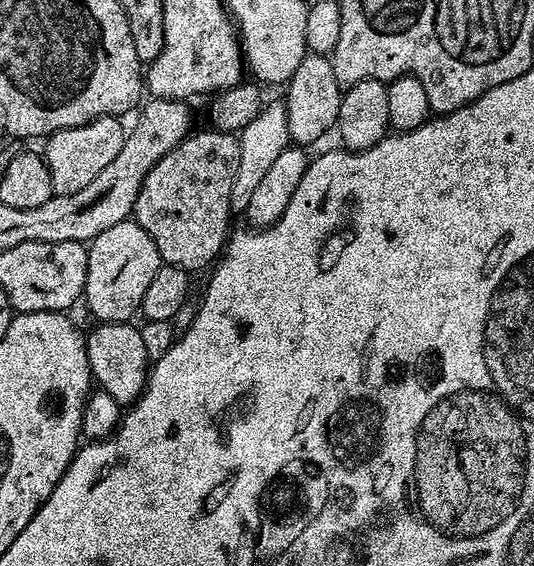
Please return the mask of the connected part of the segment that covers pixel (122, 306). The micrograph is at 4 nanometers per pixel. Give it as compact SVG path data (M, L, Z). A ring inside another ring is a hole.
M129 218L118 222L118 226L110 226L110 230L102 230L87 245L88 250L88 273L84 283L83 303L88 303L88 308L97 317L97 321L106 324L123 324L133 319L140 311L142 294L146 294L154 274L158 274L161 266L158 246L154 246L154 238L142 230L142 226L136 223L135 219Z

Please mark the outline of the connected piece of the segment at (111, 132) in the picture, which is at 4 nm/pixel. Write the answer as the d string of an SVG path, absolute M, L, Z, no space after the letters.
M103 116L94 122L86 122L86 126L58 130L43 141L42 155L45 162L48 163L50 182L55 195L78 194L78 190L86 190L86 186L90 186L90 182L94 182L94 178L98 178L98 174L102 174L102 170L106 170L106 166L110 166L110 162L114 162L118 150L122 150L122 142L126 135L125 125L122 126L120 123L121 121L117 117Z

